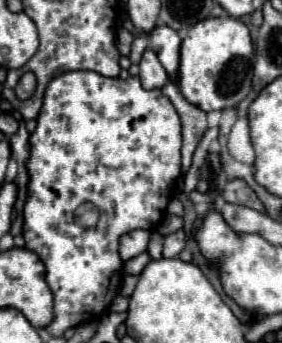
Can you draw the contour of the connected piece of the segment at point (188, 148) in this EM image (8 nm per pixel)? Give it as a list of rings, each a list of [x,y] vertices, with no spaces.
[[[167,82],[161,88],[163,94],[167,94],[173,102],[173,106],[179,110],[179,118],[181,118],[181,126],[183,126],[183,148],[181,148],[181,174],[185,176],[189,166],[191,166],[191,158],[193,152],[197,148],[197,144],[201,142],[205,130],[207,130],[207,112],[203,112],[201,108],[195,108],[191,104],[185,102],[185,98],[179,94],[177,86]]]

